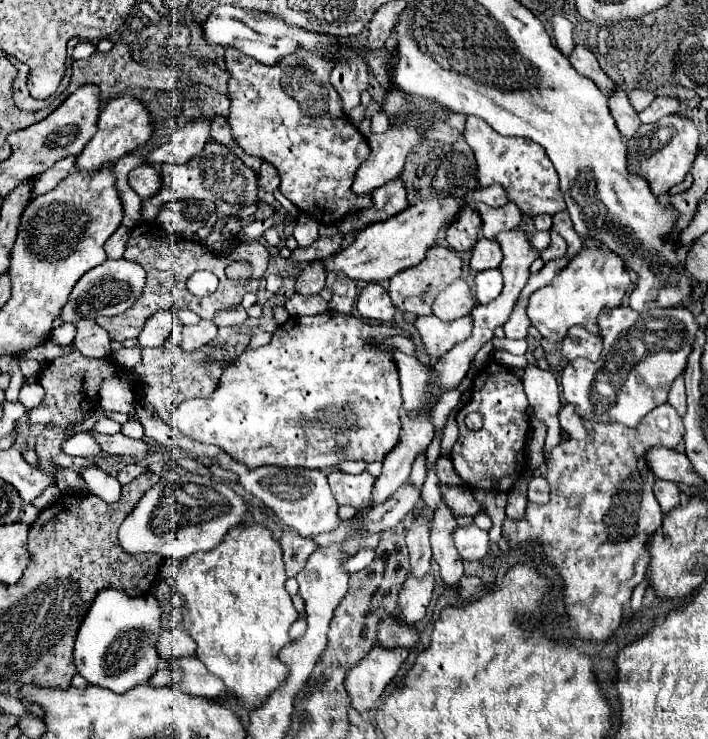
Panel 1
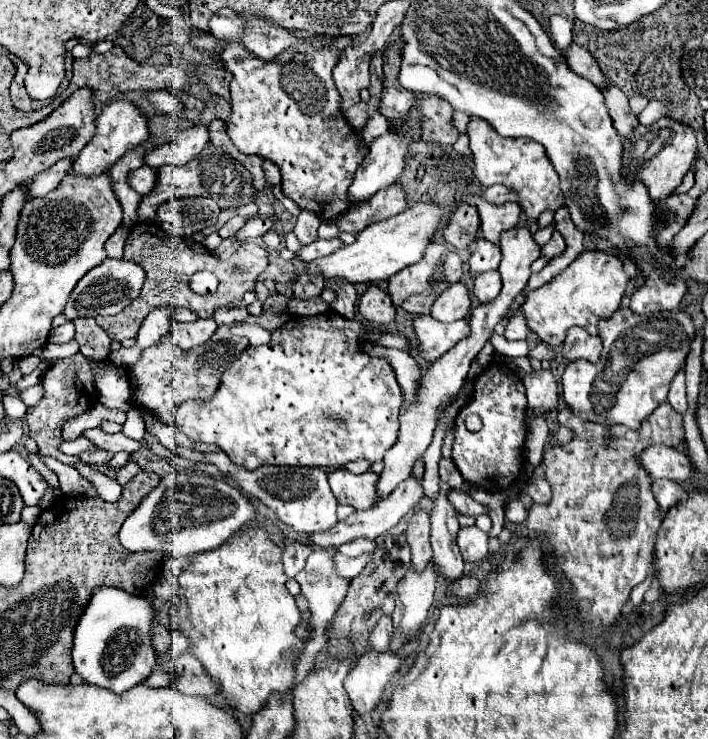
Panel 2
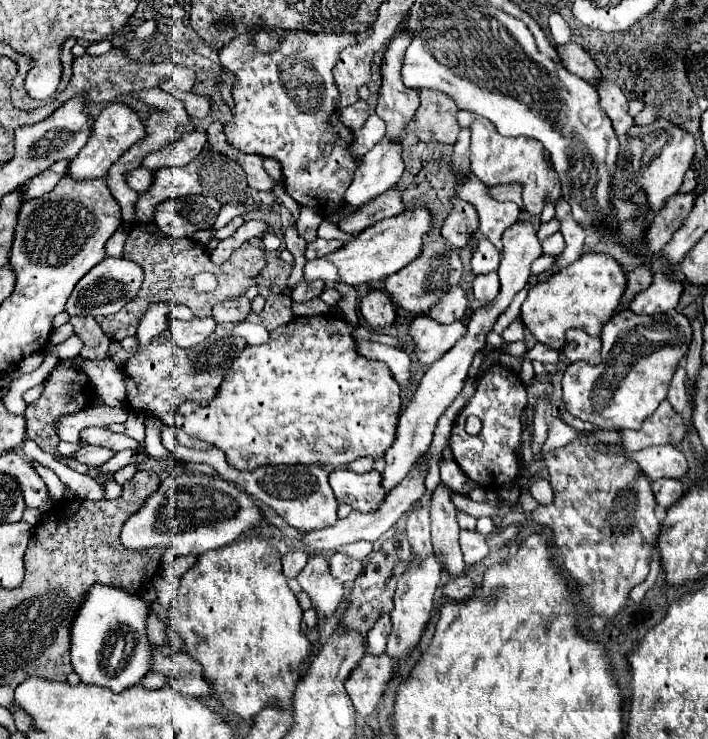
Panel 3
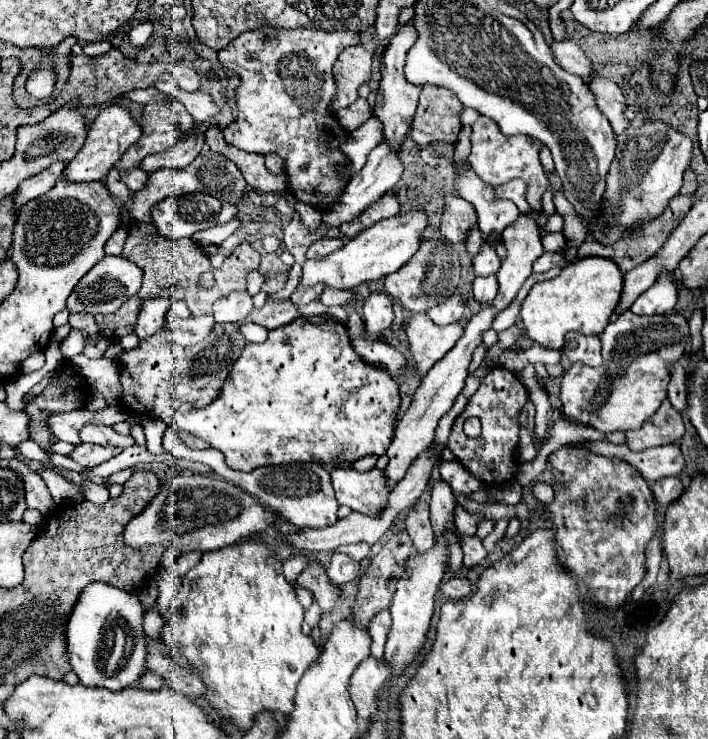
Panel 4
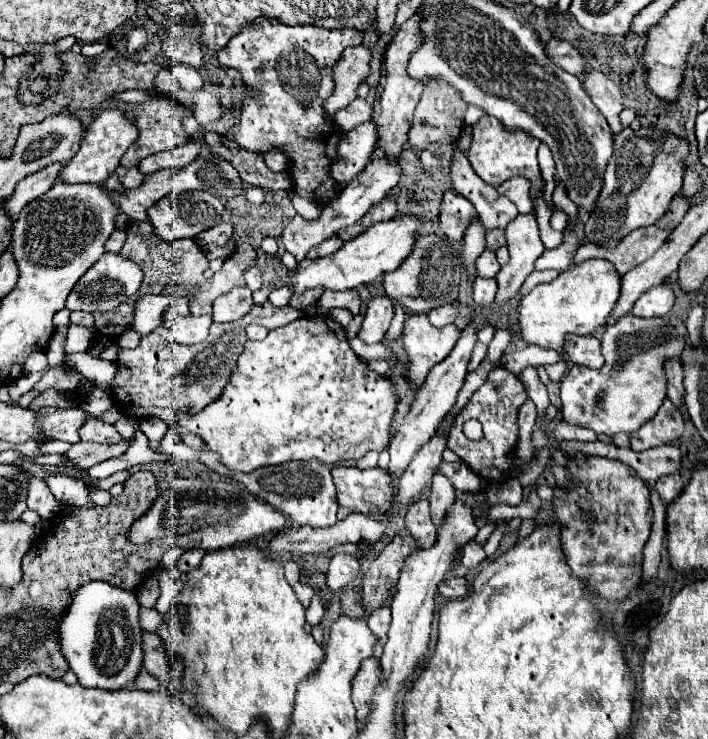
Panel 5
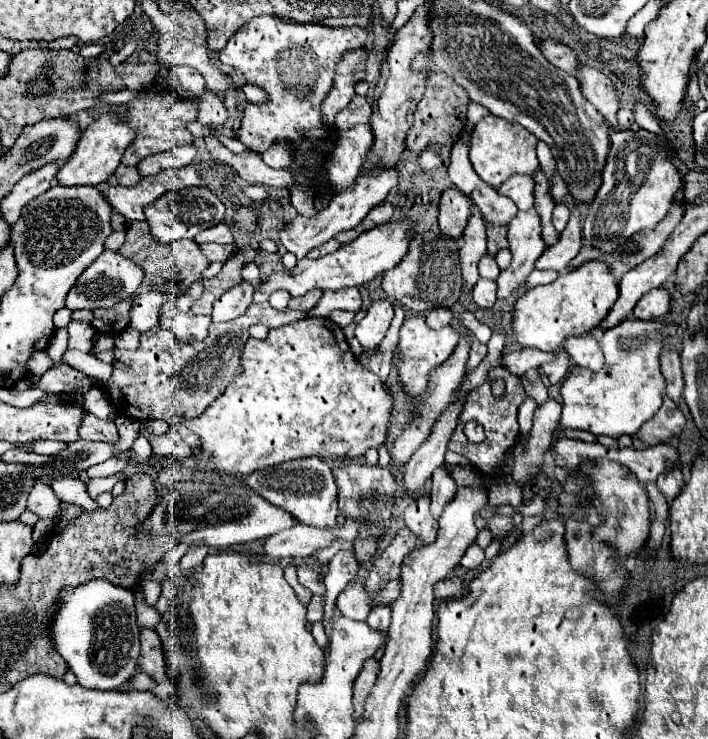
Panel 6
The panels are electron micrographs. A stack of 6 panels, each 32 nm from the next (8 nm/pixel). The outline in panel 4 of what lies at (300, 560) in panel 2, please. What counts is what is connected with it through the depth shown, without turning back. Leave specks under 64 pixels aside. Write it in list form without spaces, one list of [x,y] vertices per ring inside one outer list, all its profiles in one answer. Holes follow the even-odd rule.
[[[300,554],[290,556],[288,560],[284,560],[284,576],[286,576],[286,580],[290,584],[296,584],[296,578],[306,568],[306,564],[308,564],[308,560],[304,556],[300,556]]]

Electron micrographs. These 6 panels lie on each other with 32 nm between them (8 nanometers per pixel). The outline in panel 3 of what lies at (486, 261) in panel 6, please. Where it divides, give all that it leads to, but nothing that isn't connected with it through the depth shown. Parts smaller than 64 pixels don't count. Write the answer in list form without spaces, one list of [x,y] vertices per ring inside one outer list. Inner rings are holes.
[[[480,236],[480,246],[476,246],[476,254],[472,254],[470,264],[472,264],[472,272],[476,276],[496,272],[500,266],[500,252],[496,250],[496,246],[490,240]]]

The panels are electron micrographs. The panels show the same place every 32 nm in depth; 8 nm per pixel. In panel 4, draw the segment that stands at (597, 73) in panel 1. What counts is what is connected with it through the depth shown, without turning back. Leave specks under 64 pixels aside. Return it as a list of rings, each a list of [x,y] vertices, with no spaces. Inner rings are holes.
[[[564,40],[564,42],[552,42],[550,50],[554,54],[554,60],[558,66],[562,66],[566,72],[580,76],[582,80],[588,80],[592,76],[592,64],[588,62],[588,56],[572,42],[572,40]]]

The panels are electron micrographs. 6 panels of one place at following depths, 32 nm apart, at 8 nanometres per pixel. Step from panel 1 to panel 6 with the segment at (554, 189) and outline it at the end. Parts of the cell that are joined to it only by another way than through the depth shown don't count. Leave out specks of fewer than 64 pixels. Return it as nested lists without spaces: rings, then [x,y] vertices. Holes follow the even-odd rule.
[[[490,114],[474,126],[474,132],[470,138],[470,162],[476,174],[486,184],[490,184],[492,188],[500,188],[502,182],[508,180],[512,174],[528,174],[528,176],[534,174],[538,166],[536,142],[538,138],[528,134],[528,130],[524,130],[520,124],[504,122],[504,118],[496,118]]]

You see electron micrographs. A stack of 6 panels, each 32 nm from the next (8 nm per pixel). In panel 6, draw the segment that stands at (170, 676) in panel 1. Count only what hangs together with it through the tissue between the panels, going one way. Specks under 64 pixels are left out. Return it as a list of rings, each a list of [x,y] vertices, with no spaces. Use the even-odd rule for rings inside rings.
[[[136,672],[132,676],[132,680],[126,684],[128,690],[140,690],[140,692],[152,690],[154,686],[156,686],[156,682],[152,682],[152,678],[148,678],[148,674],[144,674],[144,672]]]

